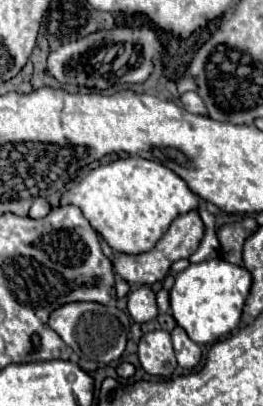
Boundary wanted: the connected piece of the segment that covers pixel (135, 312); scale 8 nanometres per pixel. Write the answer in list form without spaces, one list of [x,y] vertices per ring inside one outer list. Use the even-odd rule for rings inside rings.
[[[138,287],[128,295],[128,313],[136,323],[152,321],[158,315],[156,293],[150,287]]]

